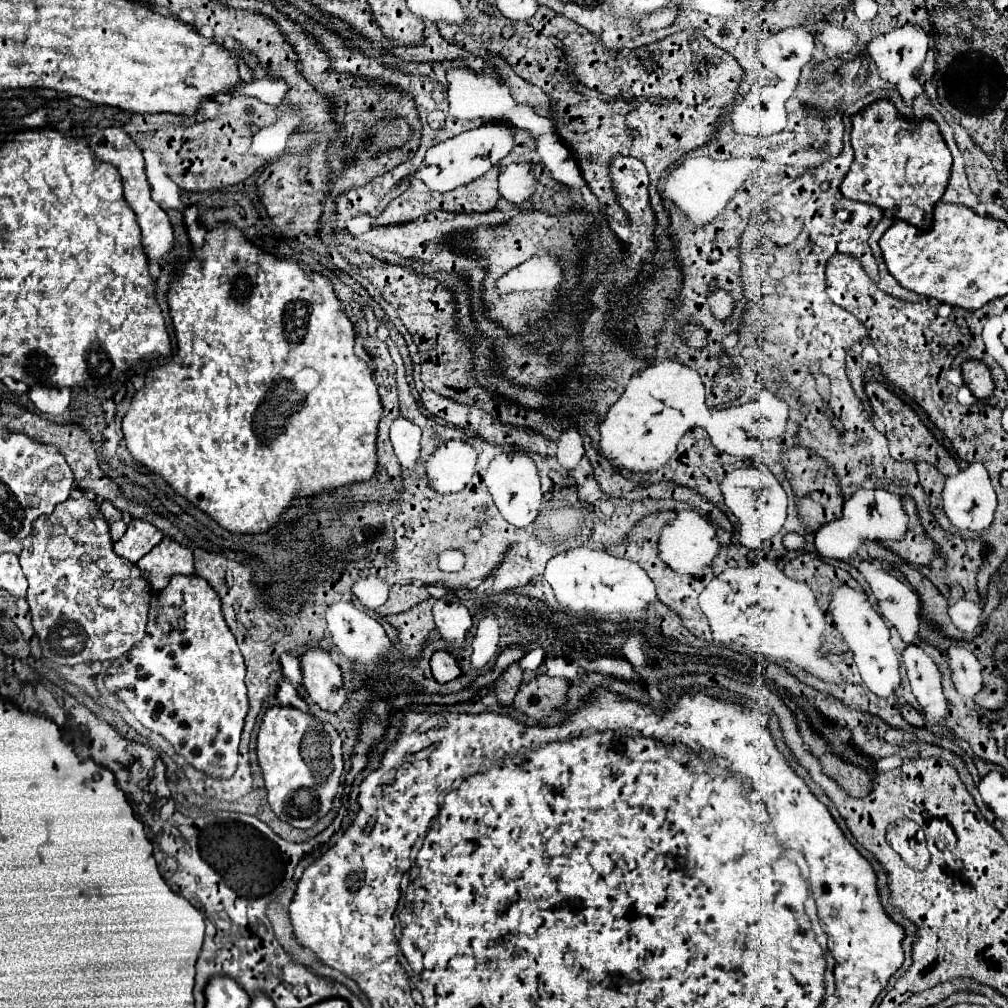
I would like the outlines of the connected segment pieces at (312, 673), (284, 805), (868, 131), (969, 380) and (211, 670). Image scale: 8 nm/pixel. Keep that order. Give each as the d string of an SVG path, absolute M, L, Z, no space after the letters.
M309 650L301 658L303 686L311 700L325 712L337 714L347 704L341 670L325 650Z
M273 706L265 712L263 722L257 732L257 756L259 766L263 770L265 786L267 786L267 800L273 812L287 824L295 828L311 828L323 816L327 816L333 808L333 800L341 786L343 770L343 752L341 752L341 738L329 722L315 722L311 714L303 714L297 708Z
M881 98L851 116L851 146L855 158L839 186L843 196L891 210L895 218L929 230L933 208L941 200L951 172L951 152L939 126L931 118L909 120L893 102Z
M967 360L961 366L965 386L973 392L975 398L989 398L995 390L995 382L991 378L991 370L981 360Z
M195 574L173 576L167 588L153 592L151 596L145 638L137 642L129 654L111 662L103 678L105 688L111 694L117 694L117 698L145 728L161 734L187 764L215 780L229 780L237 770L237 748L249 710L249 698L243 656L223 620L219 596Z

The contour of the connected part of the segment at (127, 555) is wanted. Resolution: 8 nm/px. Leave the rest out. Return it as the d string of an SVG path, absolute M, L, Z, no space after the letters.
M131 520L131 524L127 526L127 532L113 544L113 550L121 558L135 564L139 558L151 552L161 540L163 540L163 534L153 524Z

